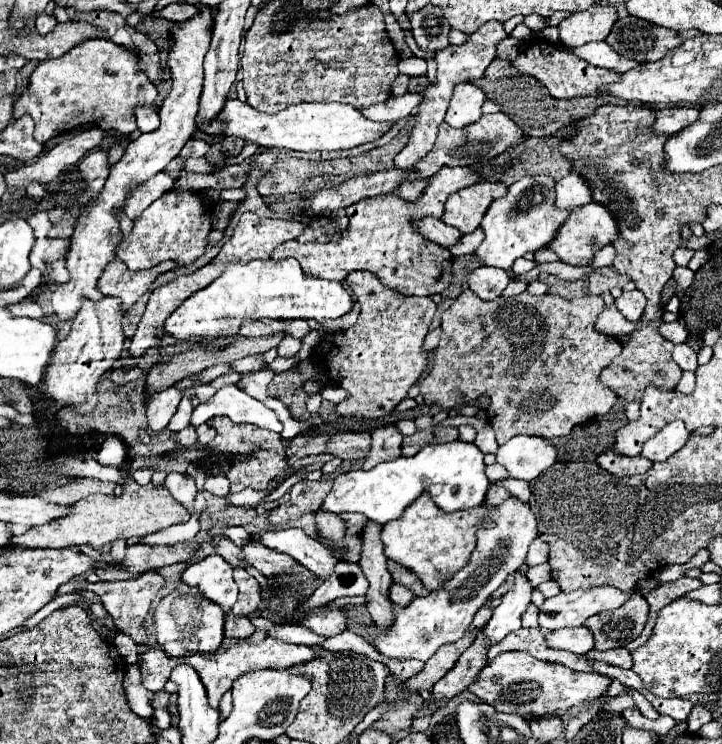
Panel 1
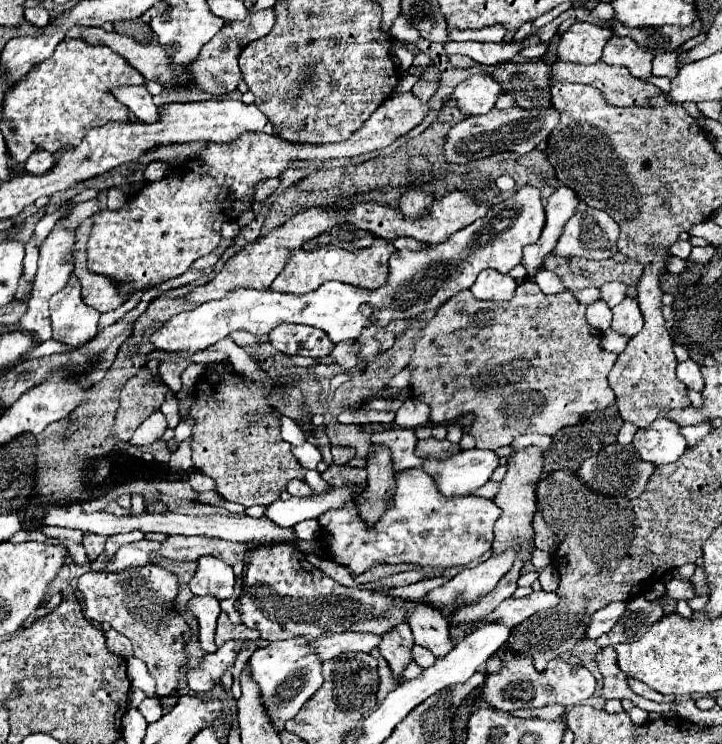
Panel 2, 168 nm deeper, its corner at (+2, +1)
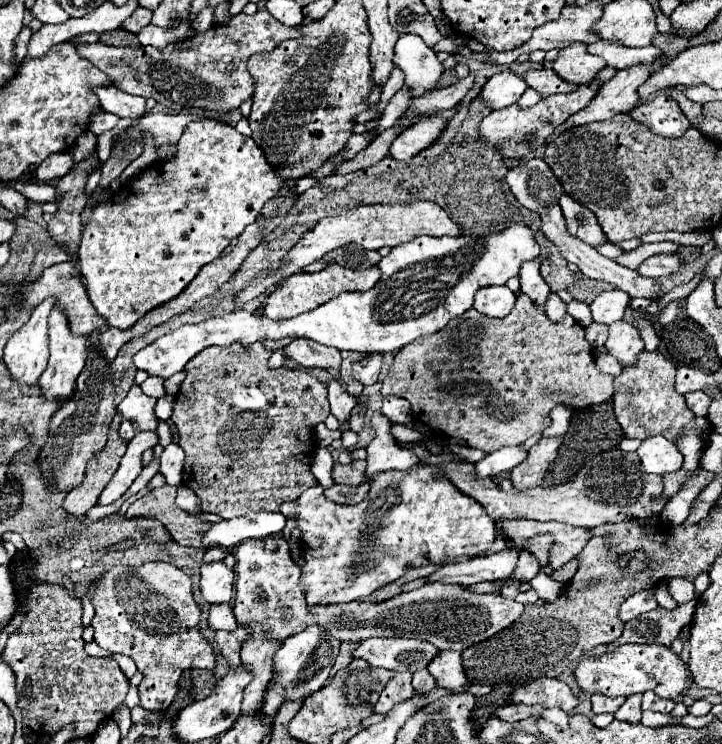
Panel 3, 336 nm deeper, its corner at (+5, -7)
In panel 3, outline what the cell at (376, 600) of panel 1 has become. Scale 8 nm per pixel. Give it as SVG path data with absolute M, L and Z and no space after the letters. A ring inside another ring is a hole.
M404 671L404 673L394 673L394 679L388 681L388 685L384 687L378 703L374 705L374 713L388 713L388 709L392 709L394 705L398 705L400 701L406 701L408 697L412 697L414 689L412 689L412 673Z

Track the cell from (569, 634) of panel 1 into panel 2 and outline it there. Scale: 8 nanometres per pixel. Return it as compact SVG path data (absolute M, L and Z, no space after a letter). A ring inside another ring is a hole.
M611 603L611 605L599 609L597 613L593 613L589 629L585 631L585 639L597 639L599 635L607 633L611 629L611 625L615 625L615 621L623 613L623 609L625 609L625 603Z

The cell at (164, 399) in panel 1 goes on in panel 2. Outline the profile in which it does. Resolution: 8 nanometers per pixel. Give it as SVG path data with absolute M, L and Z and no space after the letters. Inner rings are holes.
M153 411L139 427L137 431L133 433L131 437L131 443L133 445L149 445L149 443L155 443L157 439L163 437L167 429L167 421L165 421L165 415L161 411Z

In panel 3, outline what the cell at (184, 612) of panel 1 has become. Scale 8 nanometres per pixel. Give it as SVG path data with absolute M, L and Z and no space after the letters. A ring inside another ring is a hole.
M224 603L224 605L212 605L210 607L208 625L214 631L218 631L218 629L234 631L238 627L238 621L236 621L236 615L232 613L232 607L228 603Z

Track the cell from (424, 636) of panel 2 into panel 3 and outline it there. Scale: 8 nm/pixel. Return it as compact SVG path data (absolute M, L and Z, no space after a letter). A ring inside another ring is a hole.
M442 651L428 665L428 671L436 679L438 687L444 687L446 691L452 691L452 693L464 693L468 679L464 675L462 659L458 651Z

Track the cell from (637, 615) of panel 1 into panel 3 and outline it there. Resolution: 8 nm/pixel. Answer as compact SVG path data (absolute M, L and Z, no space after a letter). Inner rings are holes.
M696 601L678 605L674 611L656 607L654 611L630 619L624 625L624 633L608 645L608 651L614 651L618 645L624 643L656 643L656 645L670 647L672 641L678 637L680 629L692 621L694 607Z

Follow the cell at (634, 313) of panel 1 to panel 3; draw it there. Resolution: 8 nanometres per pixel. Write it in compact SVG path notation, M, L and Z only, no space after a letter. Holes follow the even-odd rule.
M616 321L608 329L610 329L610 335L608 335L606 347L610 355L614 355L622 367L634 365L638 359L638 353L644 349L640 331L626 321Z

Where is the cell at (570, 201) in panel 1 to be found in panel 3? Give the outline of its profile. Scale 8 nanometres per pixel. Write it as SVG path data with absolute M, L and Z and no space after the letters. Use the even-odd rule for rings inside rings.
M540 257L526 261L520 269L520 291L530 297L530 301L544 313L544 303L550 295L548 283L540 275Z

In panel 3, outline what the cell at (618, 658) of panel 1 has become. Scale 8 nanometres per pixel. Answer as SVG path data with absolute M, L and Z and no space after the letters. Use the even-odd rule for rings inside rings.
M592 695L592 711L594 713L614 713L620 705L624 703L624 697L602 697L602 695Z

